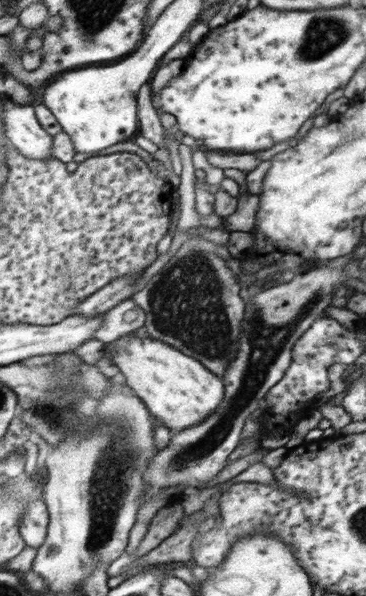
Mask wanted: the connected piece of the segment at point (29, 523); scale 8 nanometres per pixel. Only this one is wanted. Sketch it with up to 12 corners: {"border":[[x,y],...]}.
{"border":[[32,501],[21,520],[22,537],[39,549],[48,537],[50,512]]}

